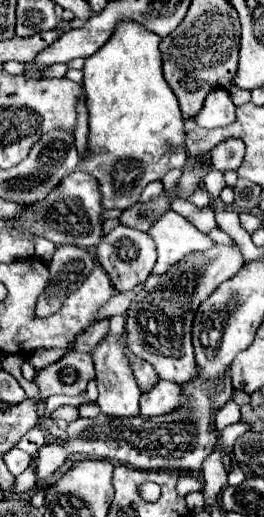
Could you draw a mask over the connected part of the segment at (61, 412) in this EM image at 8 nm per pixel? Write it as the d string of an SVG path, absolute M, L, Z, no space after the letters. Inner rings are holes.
M61 406L61 408L57 408L57 410L51 412L51 418L53 418L55 422L63 420L63 422L69 424L69 422L73 422L73 420L79 418L79 412L77 412L77 408L73 408L73 406Z

